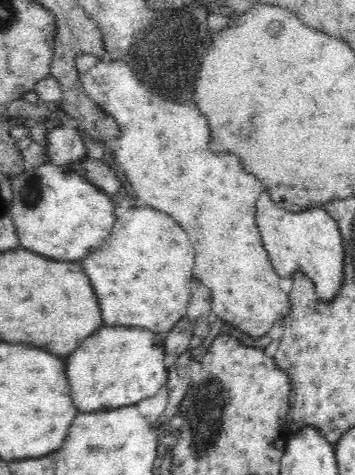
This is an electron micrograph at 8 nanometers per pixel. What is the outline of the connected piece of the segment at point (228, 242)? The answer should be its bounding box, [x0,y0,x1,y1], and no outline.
[76,53,290,337]

